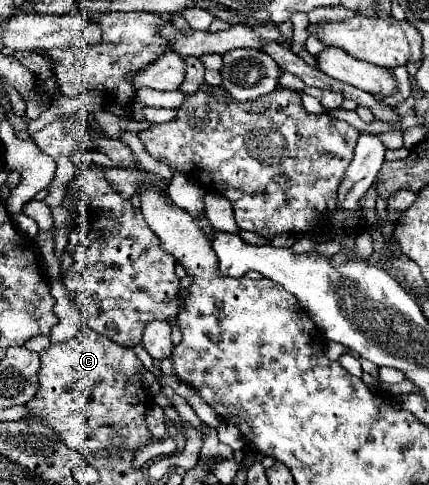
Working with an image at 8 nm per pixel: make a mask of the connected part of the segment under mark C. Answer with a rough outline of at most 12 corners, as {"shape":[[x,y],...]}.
{"shape":[[91,327],[41,351],[27,411],[83,455],[153,437],[143,363]]}

